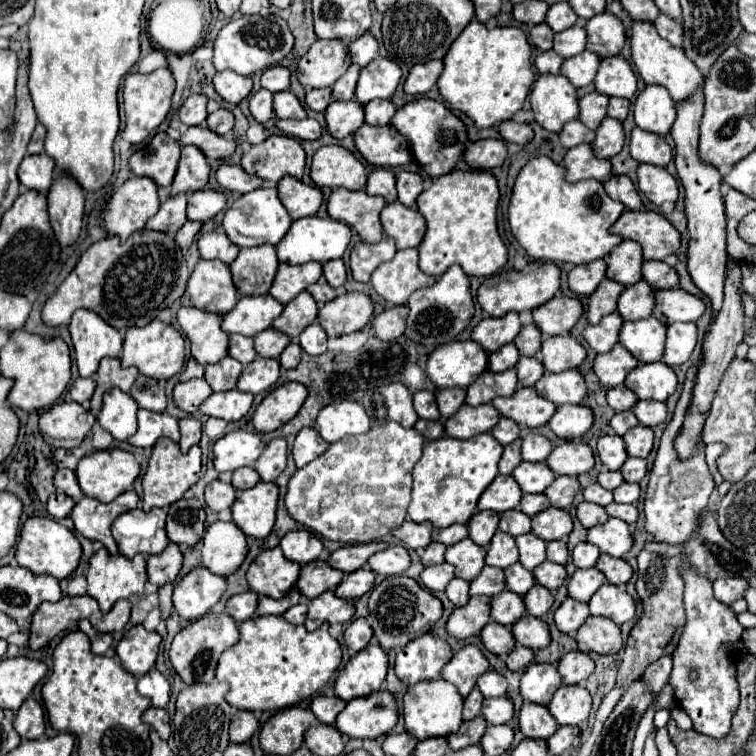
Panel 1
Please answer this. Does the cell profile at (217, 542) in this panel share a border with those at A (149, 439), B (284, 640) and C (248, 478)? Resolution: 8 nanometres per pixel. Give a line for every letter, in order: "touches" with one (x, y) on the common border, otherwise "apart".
A: apart
B: apart
C: apart

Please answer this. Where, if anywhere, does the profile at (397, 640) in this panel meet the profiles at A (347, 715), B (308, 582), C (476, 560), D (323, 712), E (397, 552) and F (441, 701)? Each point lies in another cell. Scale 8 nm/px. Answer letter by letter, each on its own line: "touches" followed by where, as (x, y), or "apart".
A: apart
B: apart
C: apart
D: apart
E: touches (394, 574)
F: apart

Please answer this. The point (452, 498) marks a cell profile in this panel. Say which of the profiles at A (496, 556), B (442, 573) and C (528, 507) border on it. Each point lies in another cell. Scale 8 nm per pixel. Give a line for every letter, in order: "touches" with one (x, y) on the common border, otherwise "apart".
A: apart
B: apart
C: apart

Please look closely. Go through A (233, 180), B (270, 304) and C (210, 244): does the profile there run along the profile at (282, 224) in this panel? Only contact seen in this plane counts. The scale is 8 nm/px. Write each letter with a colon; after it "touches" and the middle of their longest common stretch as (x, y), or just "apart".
A: touches (251, 190)
B: apart
C: touches (229, 238)

